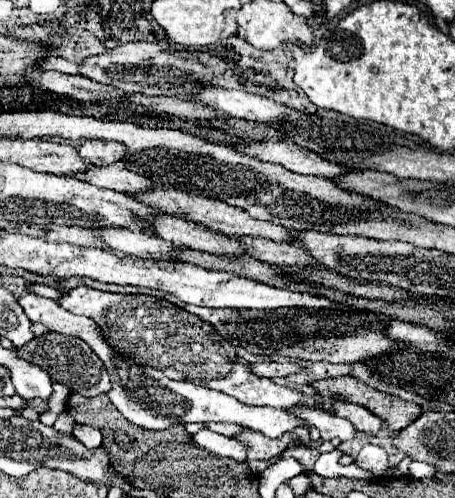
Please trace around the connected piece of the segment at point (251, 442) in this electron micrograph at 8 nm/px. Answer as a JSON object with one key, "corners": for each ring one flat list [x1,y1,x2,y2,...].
{"corners":[[244,427,240,433,236,433,232,437,238,439,246,447,248,459,262,459,262,461,270,461,276,455,280,455,288,447,288,443,292,441,292,433,286,433,278,439,270,439,258,431,248,429,248,427]]}

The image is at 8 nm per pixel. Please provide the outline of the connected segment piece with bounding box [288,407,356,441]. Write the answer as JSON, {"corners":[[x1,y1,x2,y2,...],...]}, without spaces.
{"corners":[[292,407,288,413,316,427,322,441,350,441,356,437,354,425,338,417,336,413,324,413,318,407]]}

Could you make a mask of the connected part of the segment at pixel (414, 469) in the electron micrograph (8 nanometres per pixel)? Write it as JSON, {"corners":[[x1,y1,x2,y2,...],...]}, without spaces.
{"corners":[[412,461,410,463,410,477,412,479,422,479,422,477,434,477,434,473,436,473,436,469,434,467,430,467,428,463,420,463,420,461]]}

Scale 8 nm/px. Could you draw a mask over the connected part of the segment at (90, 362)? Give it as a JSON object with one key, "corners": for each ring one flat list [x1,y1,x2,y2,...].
{"corners":[[46,333,42,337,32,339,22,351,18,351,22,357,30,359,30,363,38,363,40,367,46,367,46,371,52,375,54,381,64,383,70,387,70,391,80,393,84,397,94,397,100,393,110,391,110,379,104,363,98,359,98,355,78,337,62,335,62,333]]}

